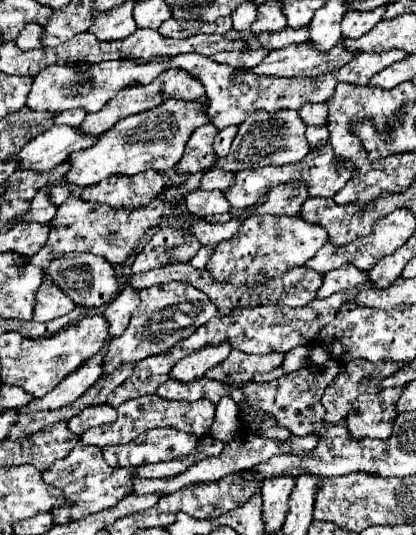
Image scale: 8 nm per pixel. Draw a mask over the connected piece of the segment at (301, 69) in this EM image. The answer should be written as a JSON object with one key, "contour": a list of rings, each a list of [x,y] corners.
{"contour":[[[310,43],[286,45],[284,49],[270,51],[268,57],[250,71],[276,77],[318,77],[346,65],[352,57],[354,53],[342,53],[342,43],[330,49],[330,53],[314,53]]]}

